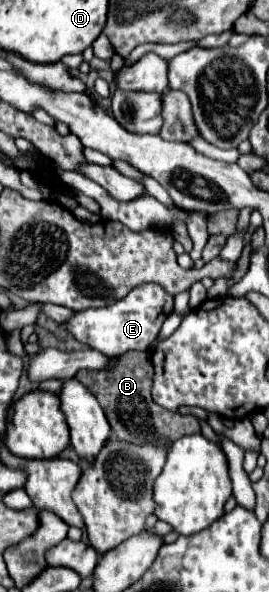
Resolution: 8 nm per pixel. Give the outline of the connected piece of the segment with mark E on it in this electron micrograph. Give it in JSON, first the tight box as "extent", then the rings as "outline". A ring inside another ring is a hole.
{"extent":[65,284,173,358],"outline":[[[141,284],[119,302],[105,308],[81,310],[75,316],[71,316],[65,324],[79,342],[87,344],[93,350],[99,350],[101,354],[107,354],[109,358],[115,358],[127,350],[149,350],[151,342],[157,338],[161,330],[161,324],[167,320],[167,316],[171,316],[171,312],[173,296],[167,294],[163,286]]]}

